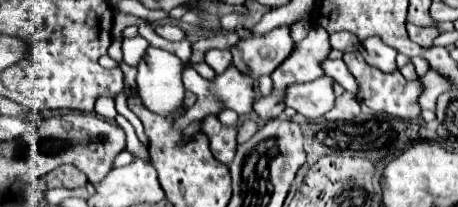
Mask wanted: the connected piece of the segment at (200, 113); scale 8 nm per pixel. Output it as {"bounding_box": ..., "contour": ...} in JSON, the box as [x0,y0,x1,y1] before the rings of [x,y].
{"bounding_box":[176,64,260,128],"contour":[[[230,64],[226,72],[218,74],[214,82],[208,82],[196,70],[186,68],[184,74],[182,74],[182,82],[184,82],[186,90],[190,90],[190,92],[194,92],[198,96],[198,100],[196,100],[196,104],[192,108],[186,108],[186,112],[176,120],[178,128],[184,128],[184,126],[188,126],[194,120],[202,120],[204,116],[218,114],[222,108],[232,108],[238,114],[248,114],[248,112],[252,112],[252,104],[260,98],[260,92],[256,88],[256,80],[252,76],[240,72],[234,64]]]}

